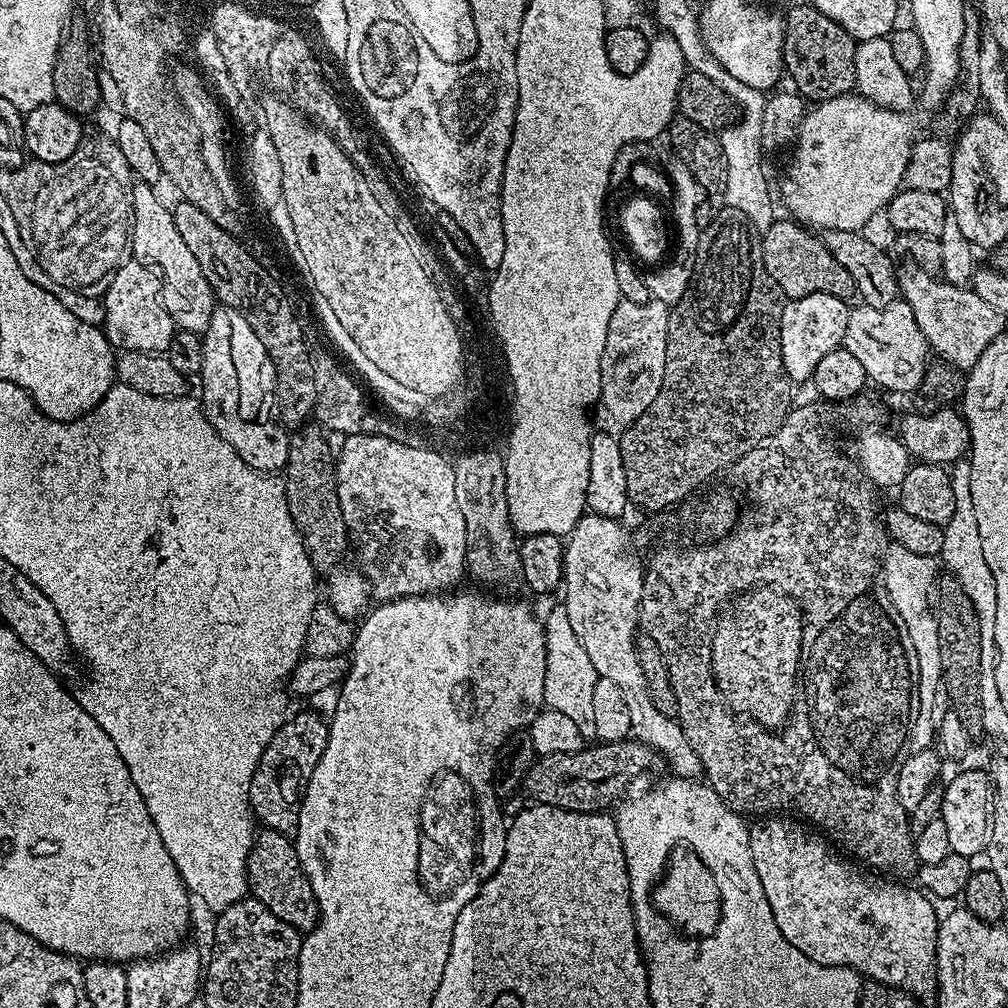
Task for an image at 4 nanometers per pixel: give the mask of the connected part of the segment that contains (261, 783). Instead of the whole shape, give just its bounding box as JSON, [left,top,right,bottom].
[248,710,328,833]

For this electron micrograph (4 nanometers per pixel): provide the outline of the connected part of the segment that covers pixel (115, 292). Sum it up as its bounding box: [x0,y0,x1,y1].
[102,259,178,353]

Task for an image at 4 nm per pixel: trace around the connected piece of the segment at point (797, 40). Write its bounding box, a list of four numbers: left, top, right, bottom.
[784,3,857,102]

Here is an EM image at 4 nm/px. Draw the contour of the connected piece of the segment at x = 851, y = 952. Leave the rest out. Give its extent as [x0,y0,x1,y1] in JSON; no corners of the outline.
[750,822,940,998]

